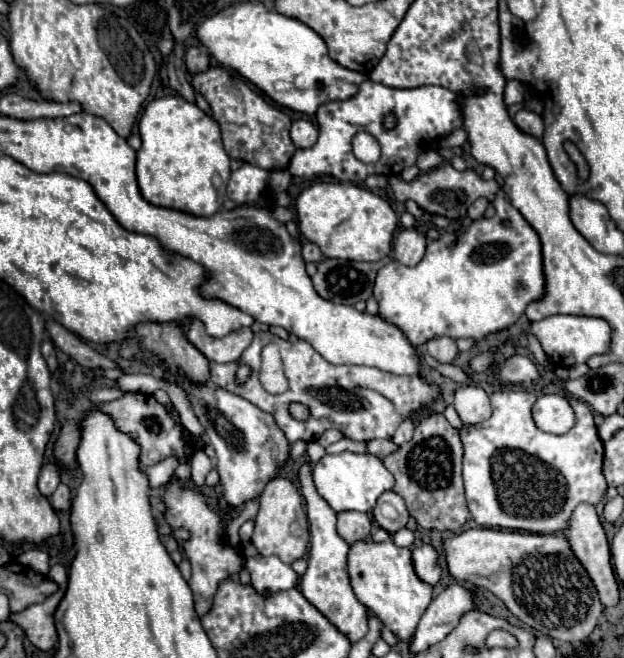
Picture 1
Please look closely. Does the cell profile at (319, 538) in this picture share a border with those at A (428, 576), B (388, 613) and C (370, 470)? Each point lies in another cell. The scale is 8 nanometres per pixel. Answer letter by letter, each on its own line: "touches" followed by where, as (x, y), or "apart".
A: apart
B: touches (349, 582)
C: touches (319, 493)

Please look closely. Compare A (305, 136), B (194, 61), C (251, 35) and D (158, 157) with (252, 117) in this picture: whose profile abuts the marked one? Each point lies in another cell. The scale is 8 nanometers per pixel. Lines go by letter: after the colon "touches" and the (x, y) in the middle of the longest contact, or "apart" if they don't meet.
A: touches (290, 136)
B: touches (200, 72)
C: touches (269, 100)
D: touches (221, 137)

